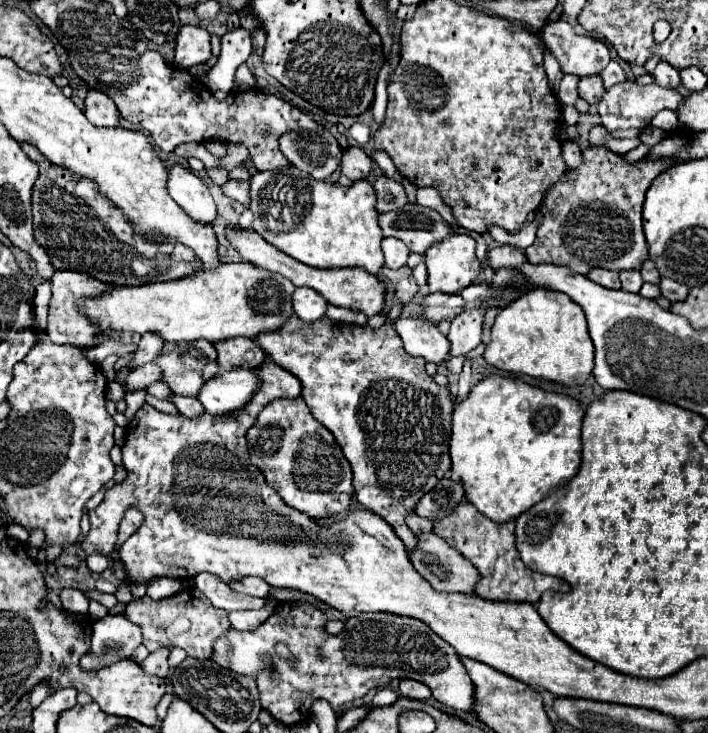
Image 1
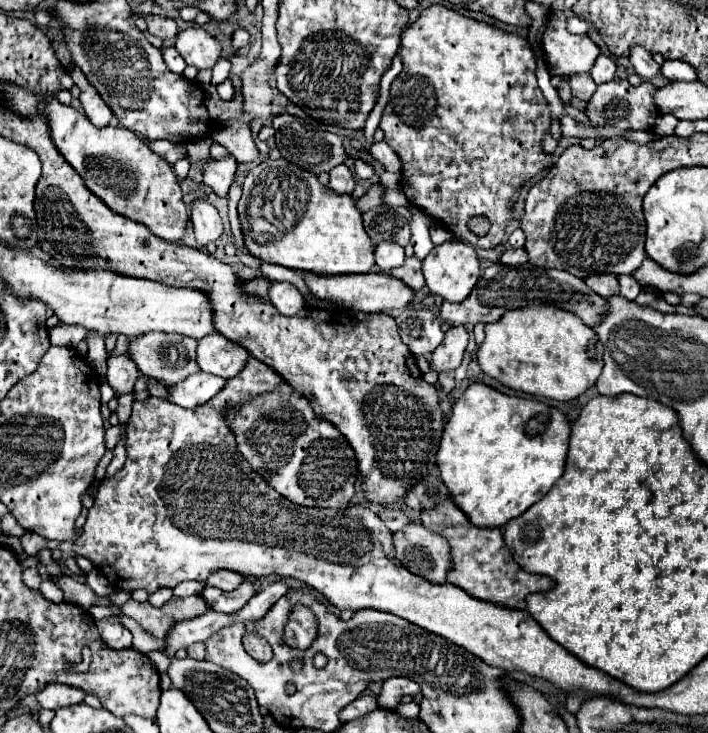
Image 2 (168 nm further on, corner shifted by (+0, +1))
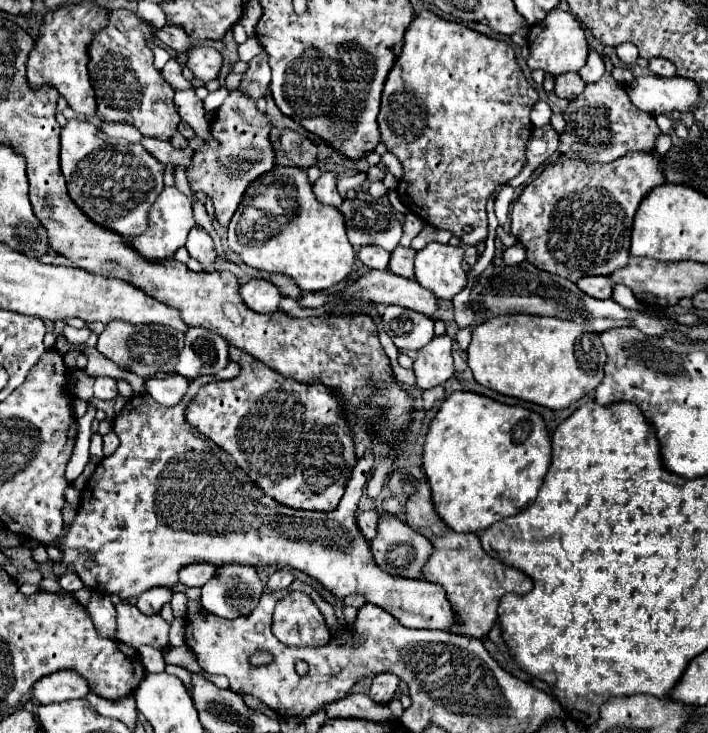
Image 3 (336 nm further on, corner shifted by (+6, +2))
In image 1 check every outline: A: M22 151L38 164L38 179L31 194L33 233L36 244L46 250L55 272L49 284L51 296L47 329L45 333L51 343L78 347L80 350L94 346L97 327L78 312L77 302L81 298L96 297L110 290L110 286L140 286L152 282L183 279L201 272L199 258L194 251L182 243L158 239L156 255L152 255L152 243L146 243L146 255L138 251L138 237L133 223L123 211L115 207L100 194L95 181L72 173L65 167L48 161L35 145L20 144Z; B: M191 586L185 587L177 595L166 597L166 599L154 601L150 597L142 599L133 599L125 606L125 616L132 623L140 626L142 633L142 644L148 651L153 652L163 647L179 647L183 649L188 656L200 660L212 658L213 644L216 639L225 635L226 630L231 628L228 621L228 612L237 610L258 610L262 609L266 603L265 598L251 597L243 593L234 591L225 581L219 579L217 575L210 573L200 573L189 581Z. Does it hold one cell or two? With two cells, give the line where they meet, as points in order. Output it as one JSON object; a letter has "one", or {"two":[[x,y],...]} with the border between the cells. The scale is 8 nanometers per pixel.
{"A":{"two":[[55,271],[69,269],[86,272],[109,286]]},"B":{"two":[[191,586],[196,587],[215,607],[227,612]]}}

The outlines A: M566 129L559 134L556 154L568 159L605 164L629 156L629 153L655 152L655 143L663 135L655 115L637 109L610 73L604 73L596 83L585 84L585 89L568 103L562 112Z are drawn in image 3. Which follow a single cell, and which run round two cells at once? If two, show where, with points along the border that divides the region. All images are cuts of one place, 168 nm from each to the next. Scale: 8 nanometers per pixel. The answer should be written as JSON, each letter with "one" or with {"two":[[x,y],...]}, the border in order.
{"A":"one"}

